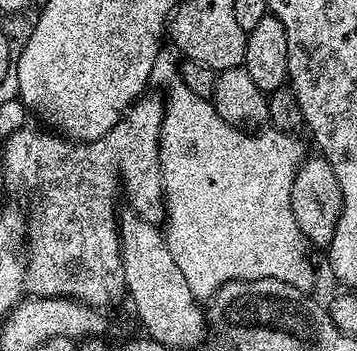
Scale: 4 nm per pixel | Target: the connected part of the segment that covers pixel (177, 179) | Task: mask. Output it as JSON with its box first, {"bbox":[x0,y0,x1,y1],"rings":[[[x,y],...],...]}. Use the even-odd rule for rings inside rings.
{"bbox":[159,80,315,300],"rings":[[[175,80],[175,83],[168,88],[165,93],[165,109],[163,112],[163,123],[159,129],[159,167],[163,177],[163,201],[165,203],[165,237],[169,252],[173,252],[173,261],[177,263],[177,268],[181,268],[181,273],[185,275],[185,284],[193,292],[193,296],[200,300],[214,299],[215,293],[222,288],[225,283],[232,280],[261,280],[262,278],[272,278],[281,280],[293,288],[307,292],[315,282],[315,270],[311,267],[311,258],[307,255],[309,243],[304,238],[301,228],[297,228],[297,220],[293,216],[291,207],[291,193],[293,192],[293,182],[299,172],[299,167],[305,161],[303,146],[298,142],[295,134],[287,134],[284,130],[267,128],[264,134],[246,134],[246,129],[238,126],[231,126],[221,116],[217,116],[215,105],[208,99],[197,96],[197,92],[190,90],[182,80]]]}

